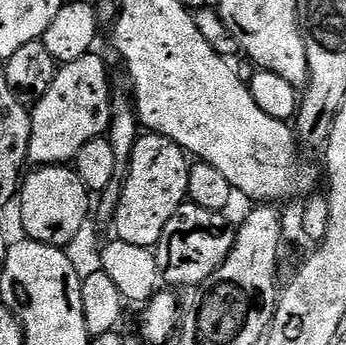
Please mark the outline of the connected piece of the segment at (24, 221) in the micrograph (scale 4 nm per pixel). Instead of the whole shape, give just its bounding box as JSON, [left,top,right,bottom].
[17,165,93,249]

